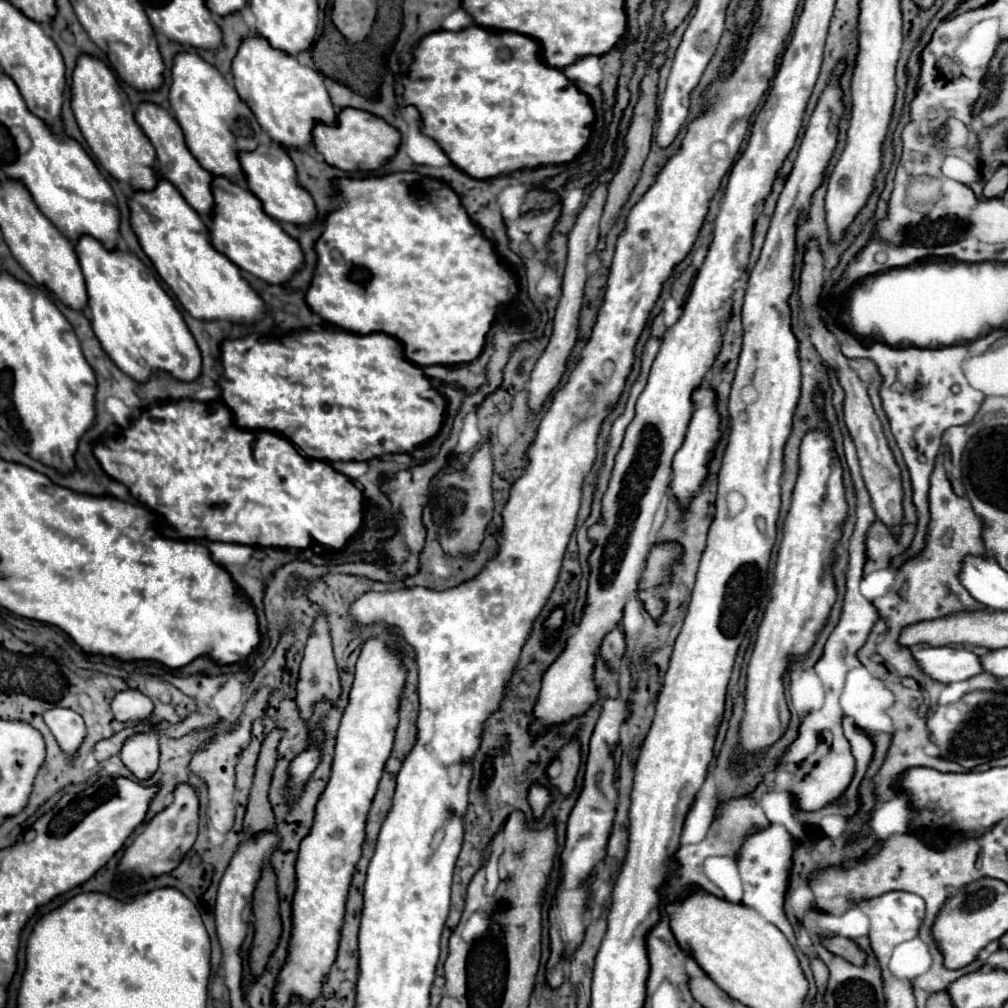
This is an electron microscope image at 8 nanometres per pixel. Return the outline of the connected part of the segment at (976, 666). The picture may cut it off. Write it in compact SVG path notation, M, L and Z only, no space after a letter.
M922 648L914 652L920 668L934 680L950 684L984 672L980 656L968 648Z

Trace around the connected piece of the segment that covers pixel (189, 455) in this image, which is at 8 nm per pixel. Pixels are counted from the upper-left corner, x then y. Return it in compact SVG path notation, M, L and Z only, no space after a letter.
M180 400L176 404L164 404L164 406L156 406L150 410L144 410L142 416L138 420L134 420L126 430L124 430L124 440L102 440L94 446L94 456L98 458L98 462L102 464L102 468L106 470L106 474L110 474L114 480L122 482L128 486L128 490L132 492L134 498L138 498L140 502L148 504L160 518L164 526L172 526L178 536L182 538L204 538L210 542L236 542L236 544L246 544L246 546L274 546L274 548L296 548L296 550L312 550L316 554L322 554L324 550L342 550L348 540L352 540L360 528L362 528L362 520L364 520L364 494L362 490L342 472L336 472L332 468L332 464L322 462L322 460L310 460L306 456L302 456L294 444L290 440L286 440L284 436L276 434L276 432L268 432L268 430L242 430L236 426L230 408L226 408L224 402L196 402L196 400Z

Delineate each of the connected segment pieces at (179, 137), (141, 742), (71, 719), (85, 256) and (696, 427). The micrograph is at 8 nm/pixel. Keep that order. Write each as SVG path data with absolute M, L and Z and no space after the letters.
M144 102L140 104L138 108L138 114L136 114L136 122L140 124L140 128L144 130L146 138L152 142L152 146L156 148L156 154L158 154L158 170L160 174L172 182L178 192L184 196L184 200L204 218L208 220L214 210L214 196L212 196L212 174L206 172L198 160L192 156L192 152L188 150L186 142L184 142L184 134L182 134L182 128L178 126L178 122L160 106L156 104L150 104L150 102Z
M144 732L130 736L126 740L120 760L122 764L134 774L136 780L148 780L156 768L158 768L158 734L156 732Z
M52 708L46 712L44 722L54 734L60 750L66 756L74 756L86 738L86 726L82 716L70 708Z
M92 236L76 242L78 260L86 278L92 328L112 362L132 380L144 384L152 372L168 372L180 382L200 376L202 356L180 310L154 274L130 252L106 250Z
M700 386L698 390L694 390L694 396L692 396L694 404L696 404L696 410L692 414L692 420L690 420L690 426L688 426L688 434L686 434L686 440L682 444L682 448L676 452L674 456L674 480L672 480L672 492L678 496L678 500L688 506L690 498L698 494L706 474L708 474L708 464L710 464L710 458L712 458L712 450L714 450L714 444L718 442L720 438L720 416L714 408L714 392L710 392L710 388L706 386Z

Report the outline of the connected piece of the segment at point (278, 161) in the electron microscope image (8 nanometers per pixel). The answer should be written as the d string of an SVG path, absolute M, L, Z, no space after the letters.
M260 144L254 152L242 152L240 164L246 174L248 188L260 198L264 212L270 218L276 218L276 220L288 222L288 224L296 224L296 226L310 226L318 218L318 210L314 206L312 196L298 184L296 166L280 146L266 148Z

